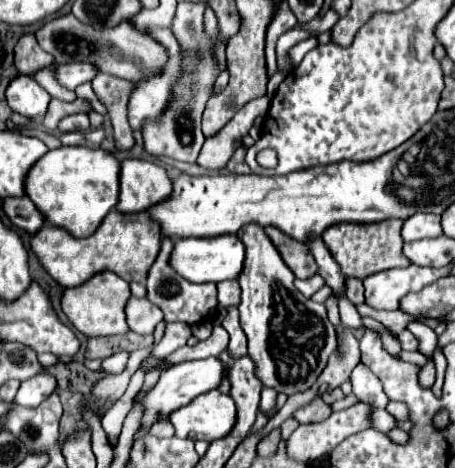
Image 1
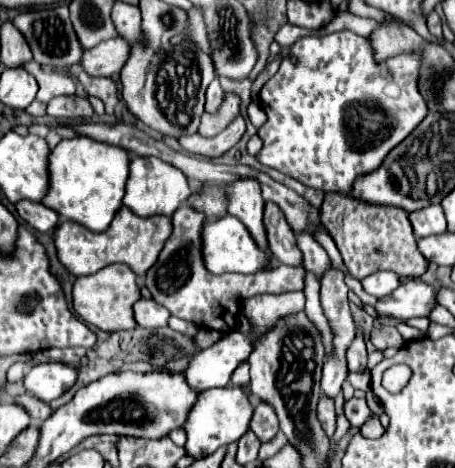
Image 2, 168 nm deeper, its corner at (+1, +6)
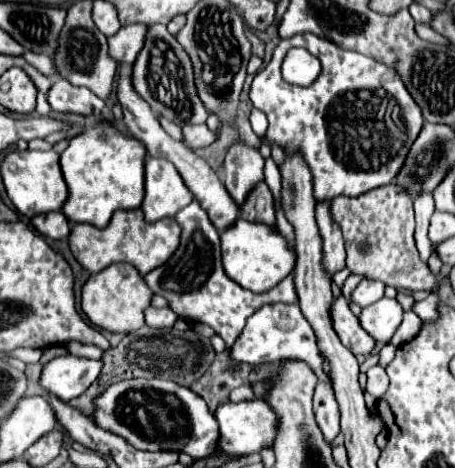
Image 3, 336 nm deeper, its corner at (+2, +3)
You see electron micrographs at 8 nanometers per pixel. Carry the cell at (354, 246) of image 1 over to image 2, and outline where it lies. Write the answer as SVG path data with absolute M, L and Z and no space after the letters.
M326 194L320 210L320 222L328 228L350 276L356 280L364 280L380 270L390 270L402 280L420 278L428 268L428 260L416 246L416 236L412 234L412 224L404 208L368 204L344 194Z

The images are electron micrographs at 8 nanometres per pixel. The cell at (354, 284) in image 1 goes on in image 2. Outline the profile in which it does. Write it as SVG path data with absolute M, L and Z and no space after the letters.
M382 326L380 330L374 330L372 336L370 336L372 344L378 348L378 350L384 350L384 348L400 348L404 344L400 332L394 328L394 326Z

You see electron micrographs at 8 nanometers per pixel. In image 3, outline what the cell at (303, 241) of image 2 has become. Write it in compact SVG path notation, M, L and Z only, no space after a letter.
M273 159L265 161L265 183L269 185L275 201L281 205L281 173L279 173L277 165L273 163Z

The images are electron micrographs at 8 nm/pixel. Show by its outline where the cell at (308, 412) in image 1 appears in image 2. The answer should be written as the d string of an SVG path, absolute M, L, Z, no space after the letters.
M324 396L320 398L320 404L318 404L318 420L322 422L322 428L328 434L328 438L332 438L334 436L334 430L336 430L334 402L332 400L324 400Z

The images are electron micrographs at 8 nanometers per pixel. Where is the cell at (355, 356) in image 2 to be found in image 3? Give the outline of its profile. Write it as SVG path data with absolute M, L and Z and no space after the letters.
M345 297L333 301L331 317L335 333L353 355L369 355L373 351L375 341L371 339L371 335L363 331L363 327L359 327L359 319L351 313L349 305L345 303Z

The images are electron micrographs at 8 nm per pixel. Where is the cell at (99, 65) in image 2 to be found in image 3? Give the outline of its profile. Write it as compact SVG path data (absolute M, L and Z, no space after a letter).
M125 25L109 37L109 57L117 61L117 65L131 65L143 47L147 25Z

